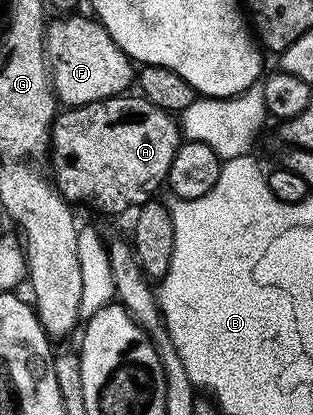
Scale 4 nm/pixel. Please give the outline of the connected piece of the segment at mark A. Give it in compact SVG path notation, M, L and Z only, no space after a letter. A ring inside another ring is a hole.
M131 96L102 98L99 102L72 106L56 113L51 126L49 174L59 195L68 202L88 202L107 214L123 214L152 201L154 194L151 193L166 183L169 164L173 164L173 156L177 156L181 145L180 123L172 111L157 108L157 104L145 97L127 97Z

